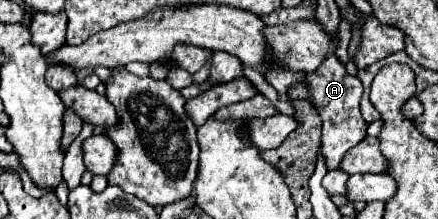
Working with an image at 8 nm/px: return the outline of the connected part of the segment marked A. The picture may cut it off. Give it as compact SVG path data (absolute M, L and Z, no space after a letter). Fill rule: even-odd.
M333 55L327 57L321 67L317 67L313 73L307 75L307 89L309 89L309 99L313 107L319 111L321 121L323 121L323 145L321 153L325 157L325 165L329 171L339 169L345 153L359 145L367 137L367 127L369 123L363 119L359 101L361 101L361 81L357 77L351 77L345 71L345 65Z

